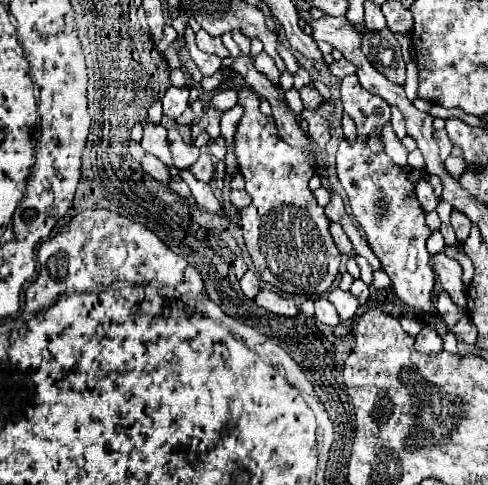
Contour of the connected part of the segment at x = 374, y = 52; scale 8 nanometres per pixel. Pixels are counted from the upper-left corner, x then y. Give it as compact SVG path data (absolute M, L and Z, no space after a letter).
M383 28L383 32L367 32L361 48L387 80L401 86L405 84L405 60L401 56L401 46L389 28Z

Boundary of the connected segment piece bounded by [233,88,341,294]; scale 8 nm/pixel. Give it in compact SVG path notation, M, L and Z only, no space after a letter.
M239 88L239 106L243 106L243 116L237 124L233 146L235 156L245 178L245 190L251 196L251 204L241 212L241 228L245 246L251 254L255 270L259 278L287 294L325 294L339 272L341 254L333 244L329 224L331 220L325 216L323 208L317 204L309 180L317 172L317 154L305 152L303 148L289 146L277 132L275 120L271 116L261 114L259 96L251 88Z

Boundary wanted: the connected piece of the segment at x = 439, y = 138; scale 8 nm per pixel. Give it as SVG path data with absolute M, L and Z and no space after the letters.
M435 130L435 132L433 132L433 138L435 138L437 146L439 146L439 156L441 156L441 160L445 160L445 158L449 156L451 148L453 148L447 132L445 132L445 130Z

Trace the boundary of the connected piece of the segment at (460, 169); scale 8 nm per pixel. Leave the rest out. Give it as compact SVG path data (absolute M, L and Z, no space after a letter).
M449 156L444 162L446 170L456 179L459 180L463 174L466 164L460 157Z

